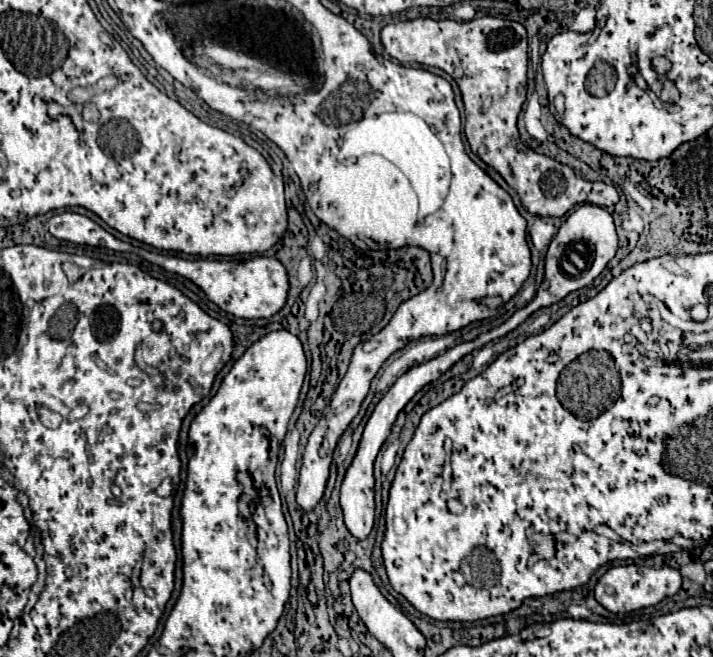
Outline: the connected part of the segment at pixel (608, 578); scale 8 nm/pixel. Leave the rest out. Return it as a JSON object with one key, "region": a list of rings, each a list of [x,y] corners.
{"region":[[[620,565],[608,569],[594,587],[596,601],[612,613],[628,613],[660,603],[664,597],[678,593],[682,586],[682,575],[672,567],[644,567],[644,565]]]}

